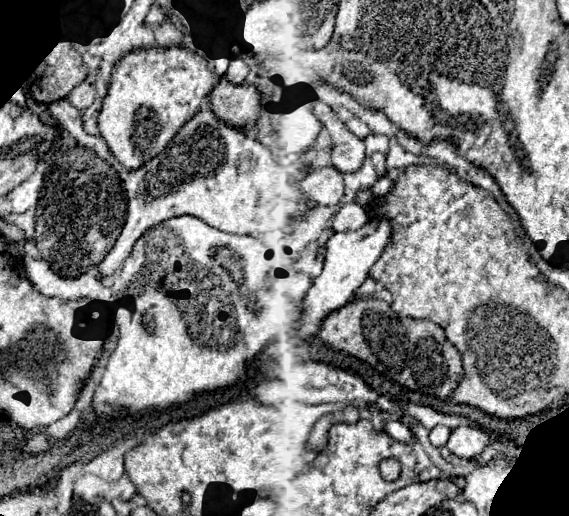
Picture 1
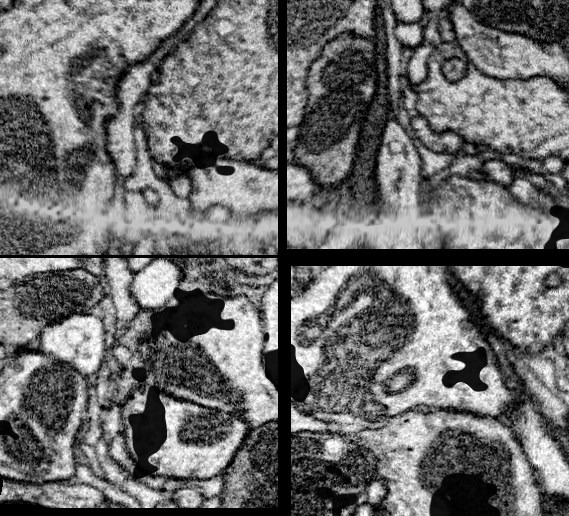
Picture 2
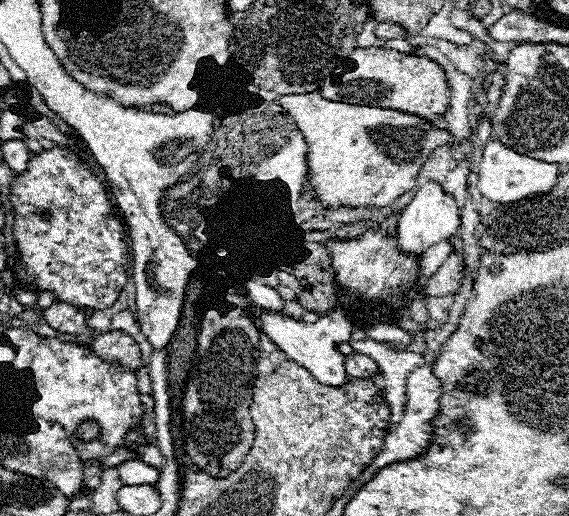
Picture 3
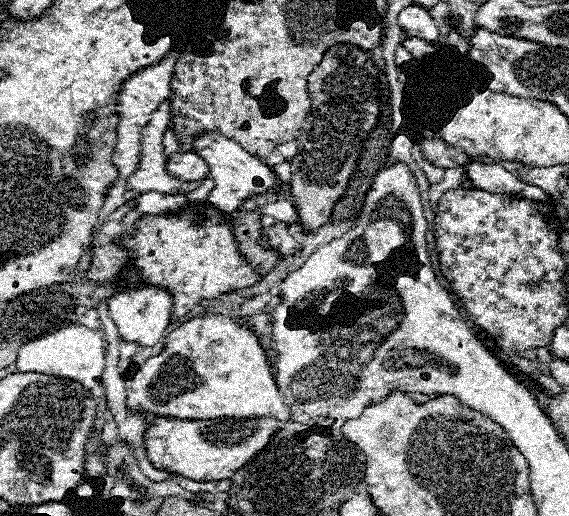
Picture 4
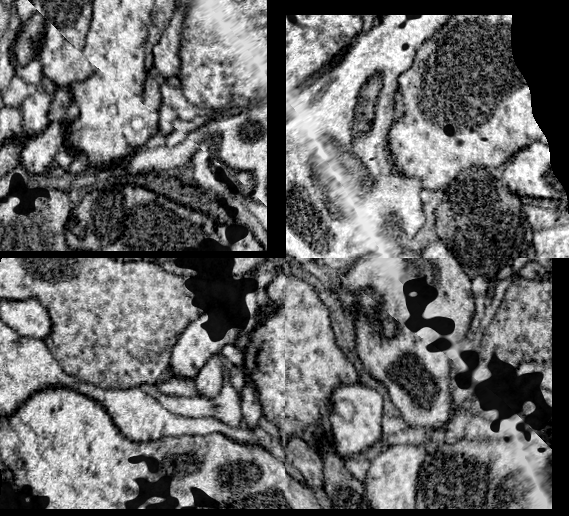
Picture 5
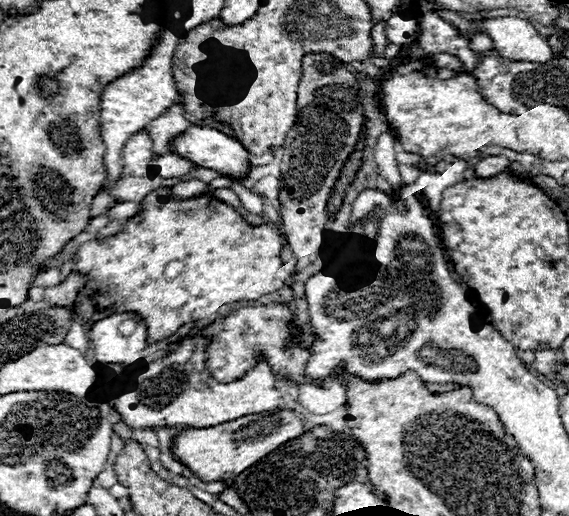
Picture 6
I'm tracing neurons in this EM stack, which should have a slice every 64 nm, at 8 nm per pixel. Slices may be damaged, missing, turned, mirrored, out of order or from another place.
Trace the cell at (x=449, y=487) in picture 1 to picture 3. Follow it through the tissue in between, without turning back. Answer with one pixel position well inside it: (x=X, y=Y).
(x=31, y=445)

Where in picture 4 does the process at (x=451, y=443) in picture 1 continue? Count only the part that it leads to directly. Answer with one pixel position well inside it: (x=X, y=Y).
(x=415, y=21)

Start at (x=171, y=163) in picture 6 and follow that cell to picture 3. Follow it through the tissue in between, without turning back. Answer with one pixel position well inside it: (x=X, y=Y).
(x=362, y=366)

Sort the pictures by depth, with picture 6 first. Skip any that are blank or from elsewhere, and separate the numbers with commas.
6, 5, 4, 3, 2, 1

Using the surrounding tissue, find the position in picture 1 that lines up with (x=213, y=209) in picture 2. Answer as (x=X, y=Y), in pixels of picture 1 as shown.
(x=352, y=220)

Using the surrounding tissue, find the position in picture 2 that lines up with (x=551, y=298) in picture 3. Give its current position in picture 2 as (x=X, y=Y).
(x=22, y=242)

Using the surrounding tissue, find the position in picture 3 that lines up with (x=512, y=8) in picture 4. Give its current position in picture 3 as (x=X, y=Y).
(x=27, y=509)

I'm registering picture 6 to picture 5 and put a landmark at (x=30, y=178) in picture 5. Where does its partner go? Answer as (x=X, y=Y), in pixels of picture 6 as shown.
(x=377, y=24)

